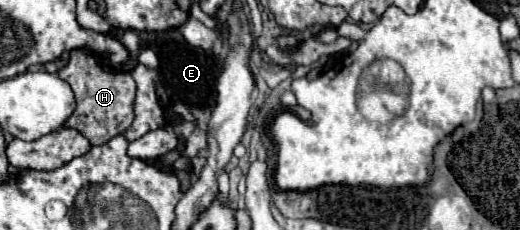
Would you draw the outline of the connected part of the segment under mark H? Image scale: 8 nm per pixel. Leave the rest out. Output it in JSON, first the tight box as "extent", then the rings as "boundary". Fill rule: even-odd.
{"extent":[59,48,135,146],"boundary":[[[77,48],[71,50],[71,58],[67,66],[59,70],[59,76],[71,86],[77,100],[77,108],[65,122],[65,126],[79,130],[91,142],[91,146],[101,146],[131,126],[135,80],[129,72],[105,72],[95,52],[87,48]]]}

